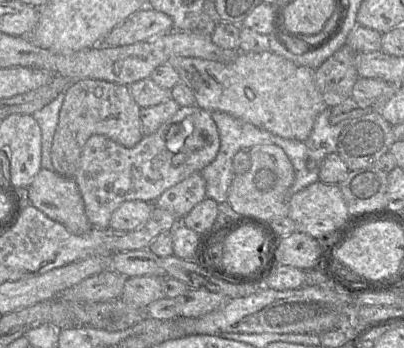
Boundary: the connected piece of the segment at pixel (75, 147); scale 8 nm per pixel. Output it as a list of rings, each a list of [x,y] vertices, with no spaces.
[[[98,79],[73,81],[66,89],[59,113],[59,122],[51,149],[55,172],[74,178],[80,165],[82,149],[93,135],[103,135],[117,144],[132,148],[144,137],[140,121],[140,107],[132,98],[129,86]]]

